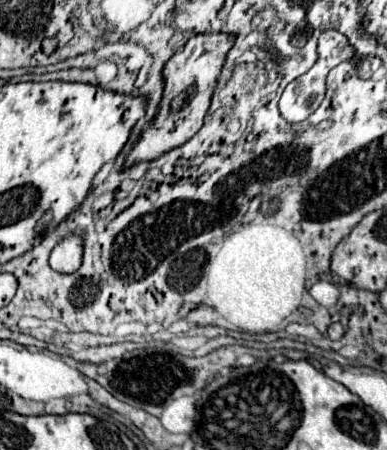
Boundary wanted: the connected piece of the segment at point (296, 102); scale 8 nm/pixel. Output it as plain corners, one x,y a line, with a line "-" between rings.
305,75
297,79
297,83
289,83
281,95
279,111
281,115
291,121
299,123
305,121
323,101
325,87
305,87

